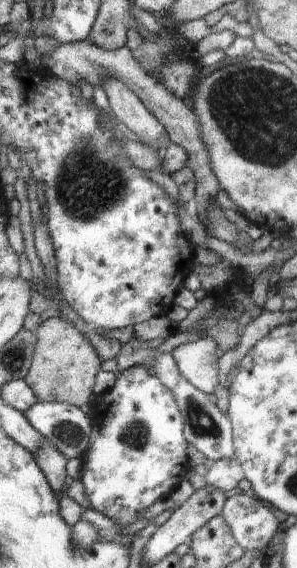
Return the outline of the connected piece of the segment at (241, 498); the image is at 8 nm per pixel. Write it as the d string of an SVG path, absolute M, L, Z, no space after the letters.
M251 492L226 498L220 512L234 539L246 551L262 552L279 530L280 521L261 499Z

